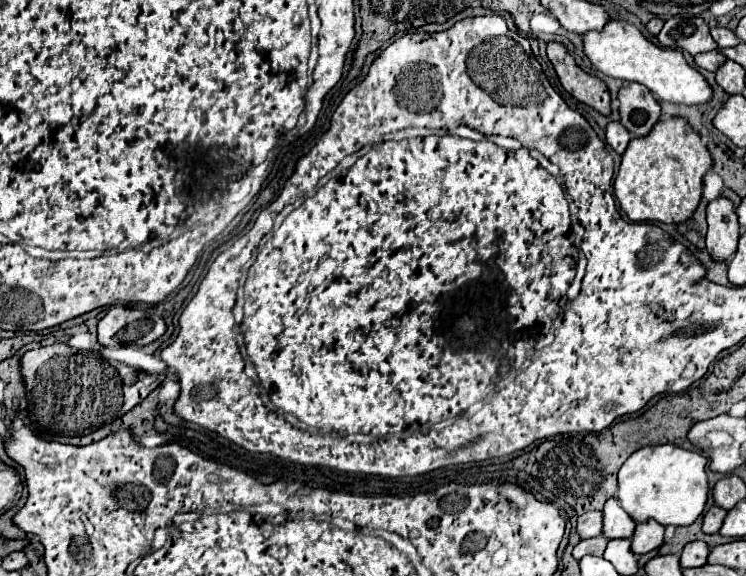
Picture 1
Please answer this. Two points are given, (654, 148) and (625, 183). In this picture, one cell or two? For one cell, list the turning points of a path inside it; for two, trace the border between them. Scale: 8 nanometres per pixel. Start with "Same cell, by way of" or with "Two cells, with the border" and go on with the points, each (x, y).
Same cell, by way of (639, 163)

